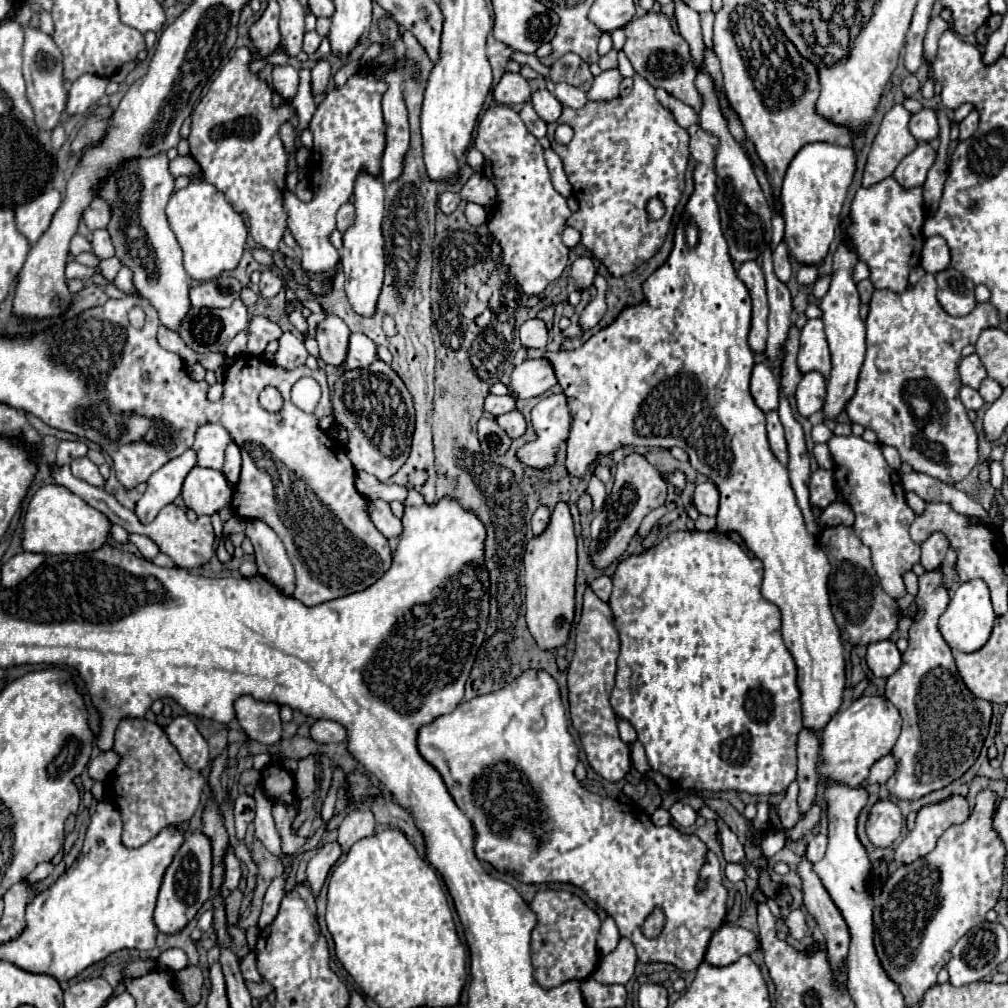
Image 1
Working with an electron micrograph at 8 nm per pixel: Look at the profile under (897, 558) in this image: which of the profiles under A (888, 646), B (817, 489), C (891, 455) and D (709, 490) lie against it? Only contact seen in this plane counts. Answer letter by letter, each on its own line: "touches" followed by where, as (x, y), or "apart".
A: apart
B: touches (834, 484)
C: touches (887, 461)
D: apart

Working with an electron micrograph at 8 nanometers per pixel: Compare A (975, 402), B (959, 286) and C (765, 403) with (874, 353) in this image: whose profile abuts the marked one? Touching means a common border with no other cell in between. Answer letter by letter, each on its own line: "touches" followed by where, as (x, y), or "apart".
A: touches (960, 399)
B: touches (943, 307)
C: apart

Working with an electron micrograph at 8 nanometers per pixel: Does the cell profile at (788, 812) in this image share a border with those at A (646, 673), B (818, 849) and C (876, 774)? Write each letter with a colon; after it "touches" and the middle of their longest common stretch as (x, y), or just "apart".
A: touches (789, 784)
B: apart
C: apart

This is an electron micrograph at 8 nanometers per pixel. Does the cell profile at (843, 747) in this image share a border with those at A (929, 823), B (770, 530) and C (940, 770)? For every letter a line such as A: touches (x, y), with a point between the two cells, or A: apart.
A: apart
B: touches (827, 723)
C: touches (901, 719)

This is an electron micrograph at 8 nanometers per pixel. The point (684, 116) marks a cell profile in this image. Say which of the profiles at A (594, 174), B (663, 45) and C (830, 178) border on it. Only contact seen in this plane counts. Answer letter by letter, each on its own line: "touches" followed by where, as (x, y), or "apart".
A: touches (669, 110)
B: touches (677, 98)
C: apart

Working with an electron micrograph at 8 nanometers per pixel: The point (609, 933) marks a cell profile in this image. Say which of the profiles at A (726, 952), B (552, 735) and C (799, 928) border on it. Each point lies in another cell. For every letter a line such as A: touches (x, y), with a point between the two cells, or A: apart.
A: apart
B: touches (615, 925)
C: apart

